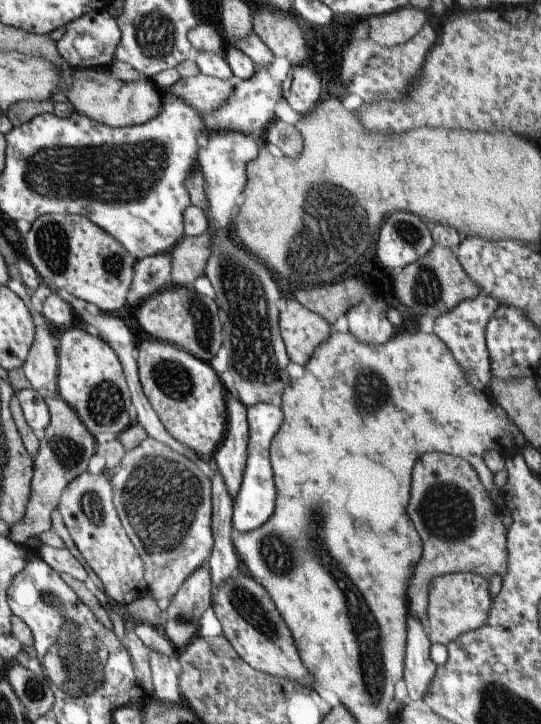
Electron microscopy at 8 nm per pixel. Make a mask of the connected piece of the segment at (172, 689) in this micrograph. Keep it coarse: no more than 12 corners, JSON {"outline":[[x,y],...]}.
{"outline":[[149,650],[154,698],[182,700],[175,662]]}

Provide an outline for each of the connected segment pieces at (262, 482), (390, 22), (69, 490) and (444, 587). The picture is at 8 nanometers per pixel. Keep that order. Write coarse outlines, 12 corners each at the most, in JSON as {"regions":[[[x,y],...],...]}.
{"regions":[[[280,403],[247,407],[247,459],[231,525],[262,526],[277,499],[270,445]],[[410,4],[366,20],[369,37],[396,46],[427,22]],[[86,471],[58,508],[118,604],[150,593],[114,506],[109,473]],[[478,573],[429,584],[429,639],[447,645],[486,624],[493,599]]]}

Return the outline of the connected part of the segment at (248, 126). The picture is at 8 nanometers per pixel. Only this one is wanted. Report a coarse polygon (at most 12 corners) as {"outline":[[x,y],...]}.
{"outline":[[264,65],[217,111],[203,132],[264,136],[276,118],[281,86]]}

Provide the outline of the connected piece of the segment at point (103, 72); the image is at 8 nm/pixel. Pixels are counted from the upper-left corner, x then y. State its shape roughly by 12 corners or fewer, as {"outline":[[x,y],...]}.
{"outline":[[75,69],[66,96],[108,126],[160,112],[152,80],[127,83],[106,69]]}

